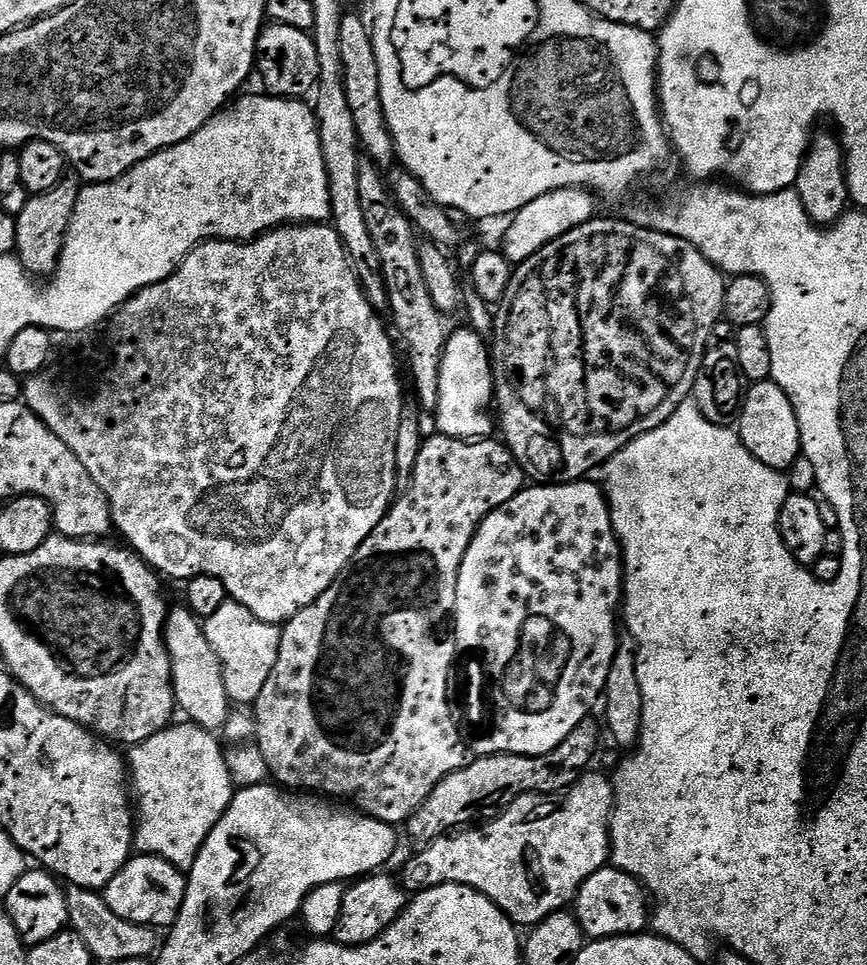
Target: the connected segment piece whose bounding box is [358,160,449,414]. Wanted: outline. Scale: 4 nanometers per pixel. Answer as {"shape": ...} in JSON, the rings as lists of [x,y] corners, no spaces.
{"shape":[[[361,161],[358,192],[361,195],[362,210],[366,213],[366,226],[370,226],[370,238],[374,238],[378,258],[382,258],[382,270],[388,286],[390,317],[396,322],[396,328],[408,347],[408,368],[412,371],[413,382],[416,383],[415,399],[425,413],[432,414],[438,406],[438,376],[442,370],[449,329],[444,328],[445,313],[434,306],[434,298],[430,298],[430,290],[426,290],[418,233],[412,221],[392,199],[389,187],[385,181],[382,182],[381,176],[381,171],[372,161]]]}

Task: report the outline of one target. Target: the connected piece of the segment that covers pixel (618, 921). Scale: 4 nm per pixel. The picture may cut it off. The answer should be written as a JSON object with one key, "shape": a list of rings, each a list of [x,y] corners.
{"shape":[[[605,866],[582,882],[574,901],[574,915],[589,941],[634,936],[649,927],[650,896],[639,880],[618,867]]]}

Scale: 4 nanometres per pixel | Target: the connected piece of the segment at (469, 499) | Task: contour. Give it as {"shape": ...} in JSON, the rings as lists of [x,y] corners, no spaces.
{"shape":[[[439,434],[429,435],[418,450],[418,462],[414,468],[408,488],[393,503],[388,515],[374,526],[374,530],[362,542],[354,558],[337,576],[336,581],[312,603],[309,608],[292,617],[283,625],[280,633],[278,662],[262,686],[254,705],[256,735],[254,743],[266,758],[268,775],[277,785],[288,790],[303,790],[309,794],[319,794],[324,798],[335,798],[355,806],[365,816],[373,816],[393,826],[407,822],[422,806],[436,786],[450,774],[462,770],[470,763],[468,744],[462,738],[460,728],[452,717],[450,685],[454,680],[454,665],[458,660],[456,651],[456,599],[458,598],[458,570],[462,558],[479,530],[481,522],[498,506],[510,502],[525,487],[526,477],[522,466],[514,458],[507,444],[496,438],[482,440],[459,440]]]}

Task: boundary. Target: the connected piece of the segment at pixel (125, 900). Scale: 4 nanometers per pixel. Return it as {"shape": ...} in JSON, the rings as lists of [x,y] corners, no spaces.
{"shape":[[[136,854],[114,874],[114,878],[102,889],[106,906],[118,914],[118,918],[131,924],[144,924],[157,930],[171,929],[183,910],[188,890],[185,873],[160,856]]]}

